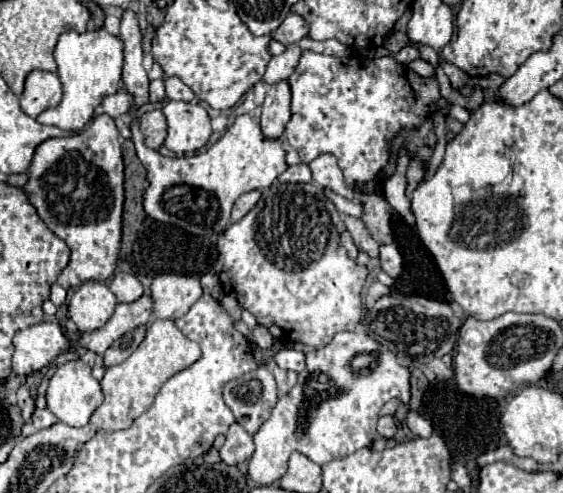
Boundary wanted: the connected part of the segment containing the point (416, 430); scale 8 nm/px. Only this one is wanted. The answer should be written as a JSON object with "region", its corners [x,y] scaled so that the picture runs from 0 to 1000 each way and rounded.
{"region":[[[725,838],[721,858],[725,858],[725,870],[739,886],[764,886],[764,858],[753,846],[746,846],[742,838]]]}

